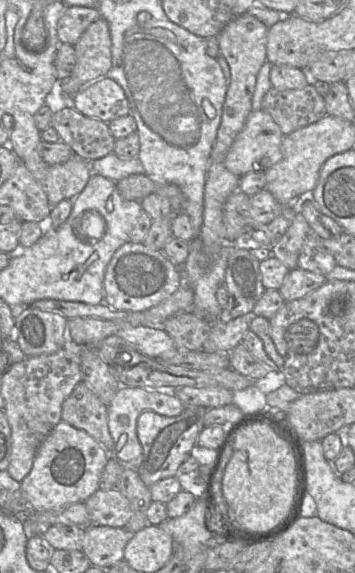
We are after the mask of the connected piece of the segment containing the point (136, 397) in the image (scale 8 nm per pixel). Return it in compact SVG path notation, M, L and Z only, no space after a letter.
M118 380L118 390L108 406L108 429L114 442L113 455L124 468L137 470L143 460L143 448L137 435L137 419L144 411L153 411L167 417L181 414L185 409L176 395L166 395L156 390L129 387Z

